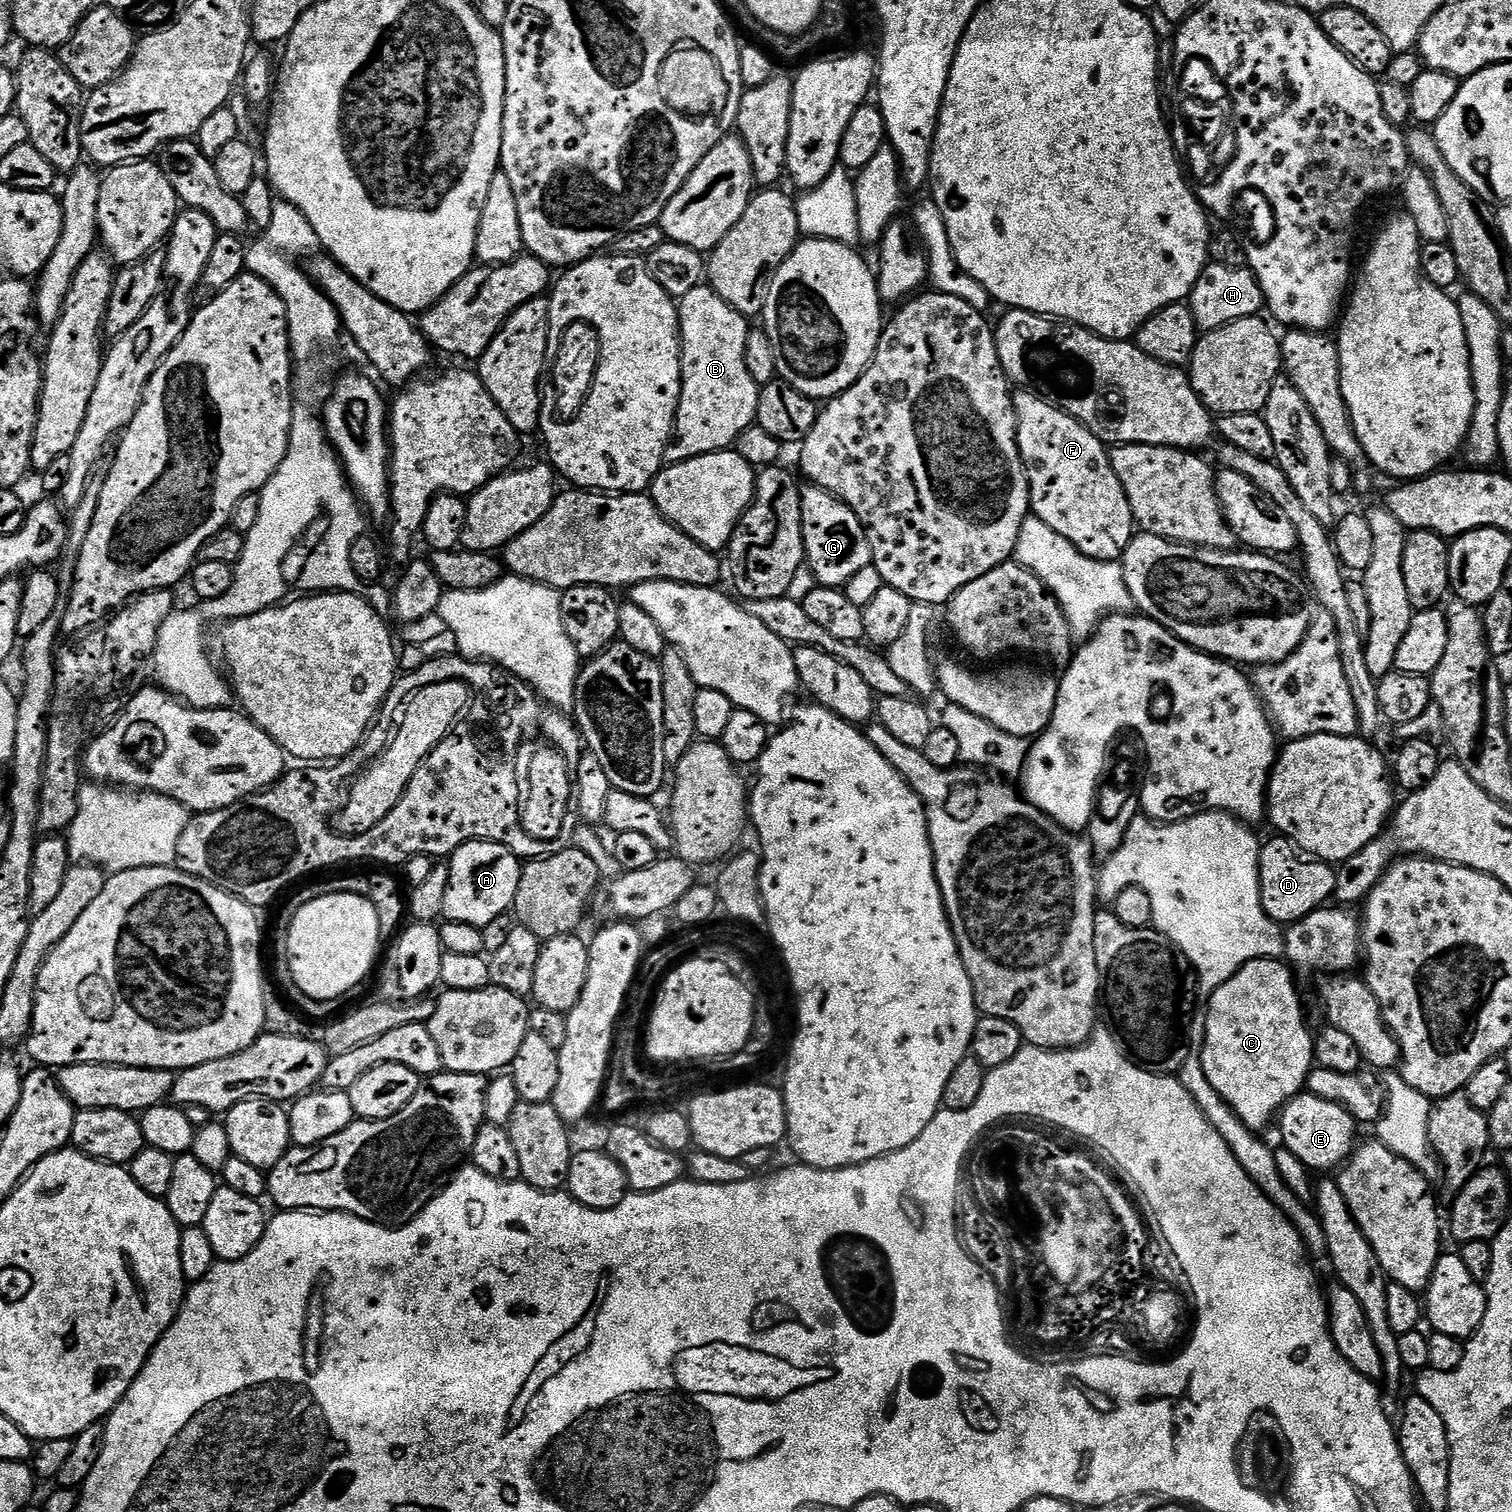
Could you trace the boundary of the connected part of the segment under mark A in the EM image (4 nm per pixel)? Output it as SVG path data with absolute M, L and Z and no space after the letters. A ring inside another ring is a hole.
M471 840L453 852L447 861L450 882L446 886L444 920L466 922L483 930L494 918L505 915L512 908L518 894L522 861L510 849L489 840Z

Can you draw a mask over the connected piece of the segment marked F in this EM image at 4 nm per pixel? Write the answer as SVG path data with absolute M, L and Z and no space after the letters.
M1017 391L1014 403L1020 457L1028 471L1031 515L1046 522L1050 530L1058 530L1058 534L1062 534L1062 538L1066 538L1066 542L1073 544L1084 556L1095 560L1119 561L1124 551L1133 543L1134 521L1126 490L1122 482L1118 482L1118 474L1114 474L1114 466L1108 457L1109 449L1085 424L1079 424L1069 412L1055 404L1049 404L1033 391Z

